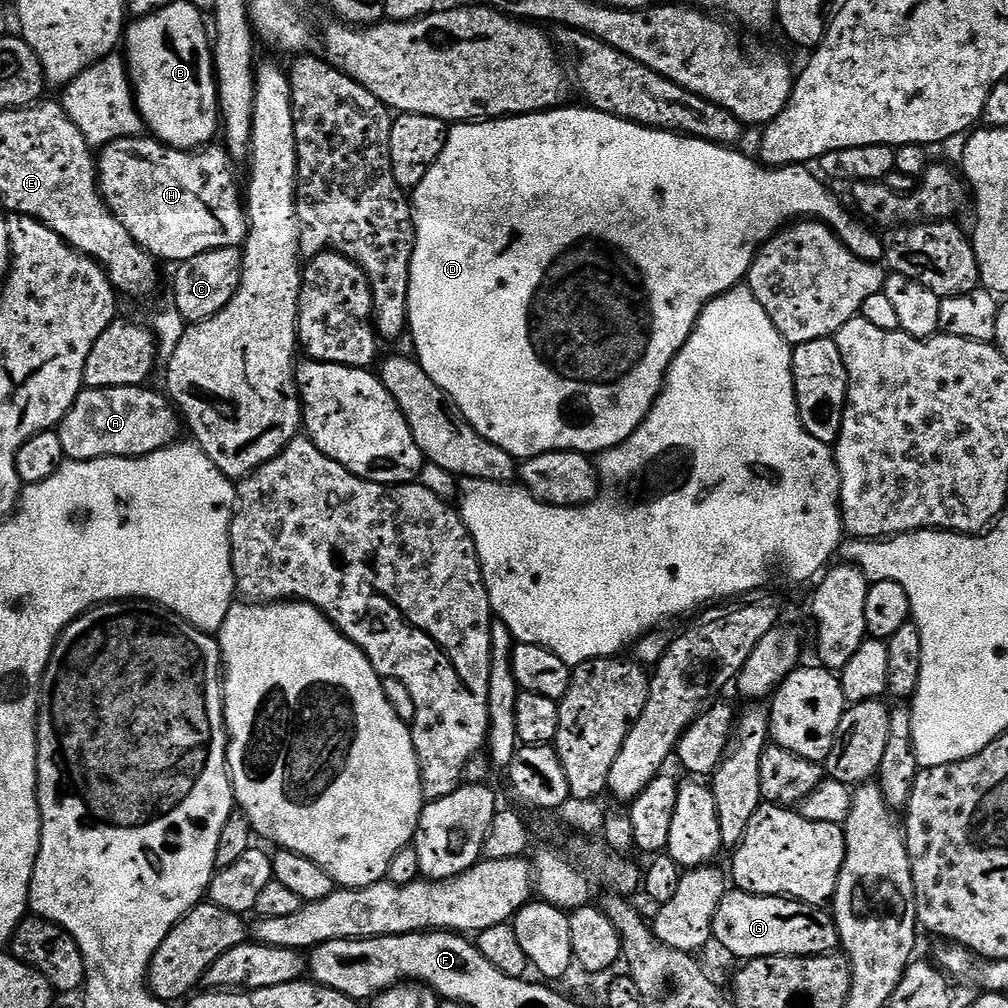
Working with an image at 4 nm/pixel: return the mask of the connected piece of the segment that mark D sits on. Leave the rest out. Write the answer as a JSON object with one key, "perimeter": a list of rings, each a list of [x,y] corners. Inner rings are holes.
{"perimeter":[[[583,106],[584,108],[568,107],[549,108],[546,112],[526,112],[522,116],[489,118],[479,122],[460,122],[449,127],[448,141],[444,143],[442,154],[438,154],[438,158],[430,166],[426,178],[422,178],[422,182],[414,189],[414,195],[410,200],[416,222],[416,245],[412,251],[412,269],[410,270],[407,331],[412,337],[415,359],[419,360],[420,365],[426,370],[426,374],[430,374],[430,378],[434,378],[434,382],[451,398],[461,417],[467,420],[470,426],[474,426],[474,430],[478,430],[478,434],[482,434],[482,438],[486,438],[494,446],[506,450],[520,462],[529,460],[530,457],[543,452],[599,454],[607,452],[610,448],[618,447],[626,438],[630,438],[630,434],[634,434],[634,430],[638,430],[638,426],[646,419],[648,412],[654,406],[654,402],[660,397],[660,392],[664,388],[664,380],[668,376],[668,368],[674,362],[676,355],[682,350],[682,346],[690,338],[702,310],[715,296],[720,296],[723,292],[728,292],[737,287],[747,277],[752,259],[756,257],[756,251],[759,250],[760,245],[769,240],[771,236],[776,235],[781,228],[785,227],[786,222],[795,221],[797,218],[815,218],[827,224],[839,236],[840,241],[858,258],[877,262],[885,259],[883,239],[879,235],[876,237],[871,232],[873,229],[863,219],[857,218],[851,211],[848,213],[840,205],[839,198],[823,184],[825,181],[815,171],[813,171],[814,173],[811,172],[811,167],[802,164],[790,164],[785,168],[770,168],[761,163],[759,159],[753,158],[751,160],[750,157],[736,152],[740,150],[732,146],[712,144],[709,140],[698,140],[694,136],[685,136],[662,128],[647,128],[644,124],[635,124],[633,120],[611,116],[591,106]]]}

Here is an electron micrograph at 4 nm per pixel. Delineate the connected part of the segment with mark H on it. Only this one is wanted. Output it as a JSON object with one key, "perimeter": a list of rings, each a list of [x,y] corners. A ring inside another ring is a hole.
{"perimeter":[[[147,135],[127,136],[126,138],[118,138],[103,145],[99,149],[98,159],[96,161],[96,170],[100,181],[100,192],[104,195],[104,200],[108,203],[108,208],[119,218],[119,221],[126,226],[126,230],[130,230],[132,237],[139,244],[144,245],[153,256],[161,261],[173,260],[179,262],[181,260],[189,260],[203,252],[209,252],[215,248],[240,248],[246,237],[248,237],[248,213],[246,211],[246,200],[242,195],[242,180],[236,177],[237,161],[233,160],[227,147],[205,146],[199,150],[189,150],[186,148],[173,148],[172,145],[164,143],[162,140],[149,138]]]}

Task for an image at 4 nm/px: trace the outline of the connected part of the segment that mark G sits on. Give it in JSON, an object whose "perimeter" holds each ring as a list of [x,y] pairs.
{"perimeter":[[[729,890],[722,898],[722,902],[718,902],[718,914],[714,914],[712,934],[715,943],[717,945],[720,943],[730,955],[737,956],[737,961],[740,962],[757,960],[767,956],[827,956],[837,951],[840,942],[840,936],[836,932],[836,921],[832,919],[831,915],[823,907],[815,904],[804,904],[800,900],[788,900],[785,896],[755,896],[749,892],[741,892],[739,890]]]}

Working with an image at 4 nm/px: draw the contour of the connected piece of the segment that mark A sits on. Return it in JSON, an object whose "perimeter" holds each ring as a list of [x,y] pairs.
{"perimeter":[[[118,386],[117,388],[85,387],[72,403],[72,409],[66,413],[58,425],[60,441],[65,457],[74,460],[101,460],[121,456],[135,460],[138,456],[149,456],[181,439],[182,417],[175,404],[163,391],[155,392],[149,386]]]}

